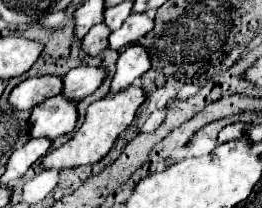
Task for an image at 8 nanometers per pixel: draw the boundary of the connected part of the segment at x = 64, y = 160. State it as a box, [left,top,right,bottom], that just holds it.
[42,86,148,170]

